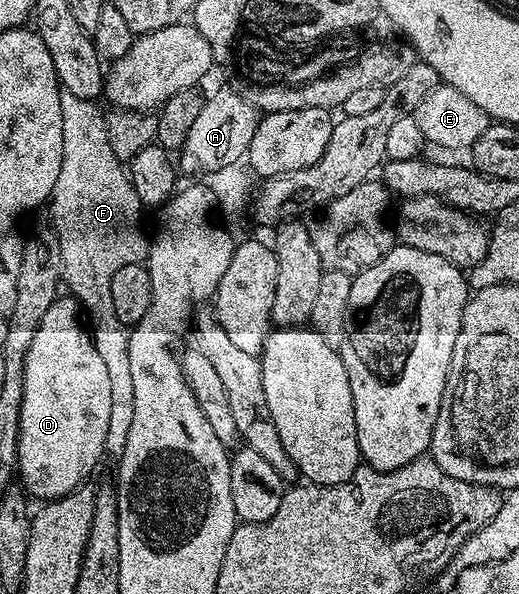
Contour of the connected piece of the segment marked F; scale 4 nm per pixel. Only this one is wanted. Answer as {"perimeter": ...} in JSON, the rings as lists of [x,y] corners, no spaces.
{"perimeter":[[[62,92],[63,167],[59,167],[59,179],[55,179],[47,210],[53,216],[51,228],[59,243],[59,267],[64,288],[80,301],[92,329],[93,345],[103,358],[103,363],[107,363],[107,376],[111,383],[111,423],[107,423],[105,452],[119,455],[127,443],[127,431],[131,431],[131,418],[135,416],[135,391],[131,384],[131,359],[127,359],[129,329],[119,323],[115,307],[111,307],[111,279],[115,276],[115,271],[122,267],[142,264],[149,256],[151,241],[147,233],[145,237],[141,230],[141,200],[139,195],[135,195],[135,187],[129,181],[126,166],[115,155],[115,151],[111,151],[106,114],[101,113],[97,104],[96,100],[79,99],[75,95]]]}

